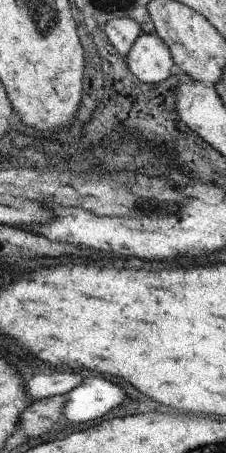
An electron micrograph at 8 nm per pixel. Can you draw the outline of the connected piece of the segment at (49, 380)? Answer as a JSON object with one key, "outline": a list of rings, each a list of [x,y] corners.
{"outline":[[[54,371],[50,375],[36,375],[30,381],[30,397],[44,399],[50,396],[63,396],[82,383],[80,373]]]}

